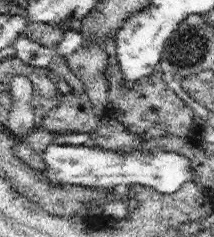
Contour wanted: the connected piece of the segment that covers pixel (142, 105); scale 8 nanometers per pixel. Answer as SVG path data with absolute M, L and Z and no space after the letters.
M117 56L109 57L108 65L108 103L111 111L117 113L117 121L120 121L131 133L145 135L147 129L152 128L155 122L163 122L167 126L167 133L186 138L191 132L193 110L165 84L159 67L149 77L142 78L136 85L128 90L121 88L124 78L119 68Z

